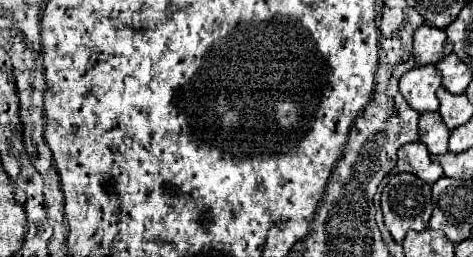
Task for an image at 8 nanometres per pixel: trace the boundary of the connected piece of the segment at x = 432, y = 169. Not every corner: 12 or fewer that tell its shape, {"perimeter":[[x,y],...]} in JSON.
{"perimeter":[[421,142],[399,150],[397,168],[433,184],[443,176],[441,166]]}

